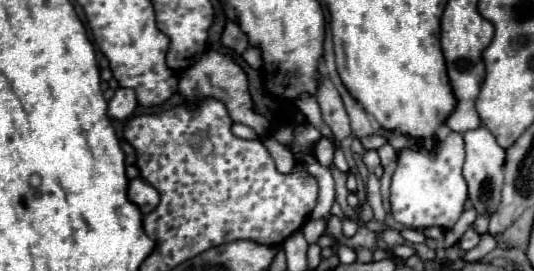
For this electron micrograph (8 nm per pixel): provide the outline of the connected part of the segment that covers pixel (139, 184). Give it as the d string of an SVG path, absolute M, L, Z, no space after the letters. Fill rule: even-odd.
M135 178L129 182L129 190L127 190L127 196L133 204L139 206L141 214L147 214L151 212L157 204L159 204L159 194L155 192L155 188L151 188L145 180L141 178Z

